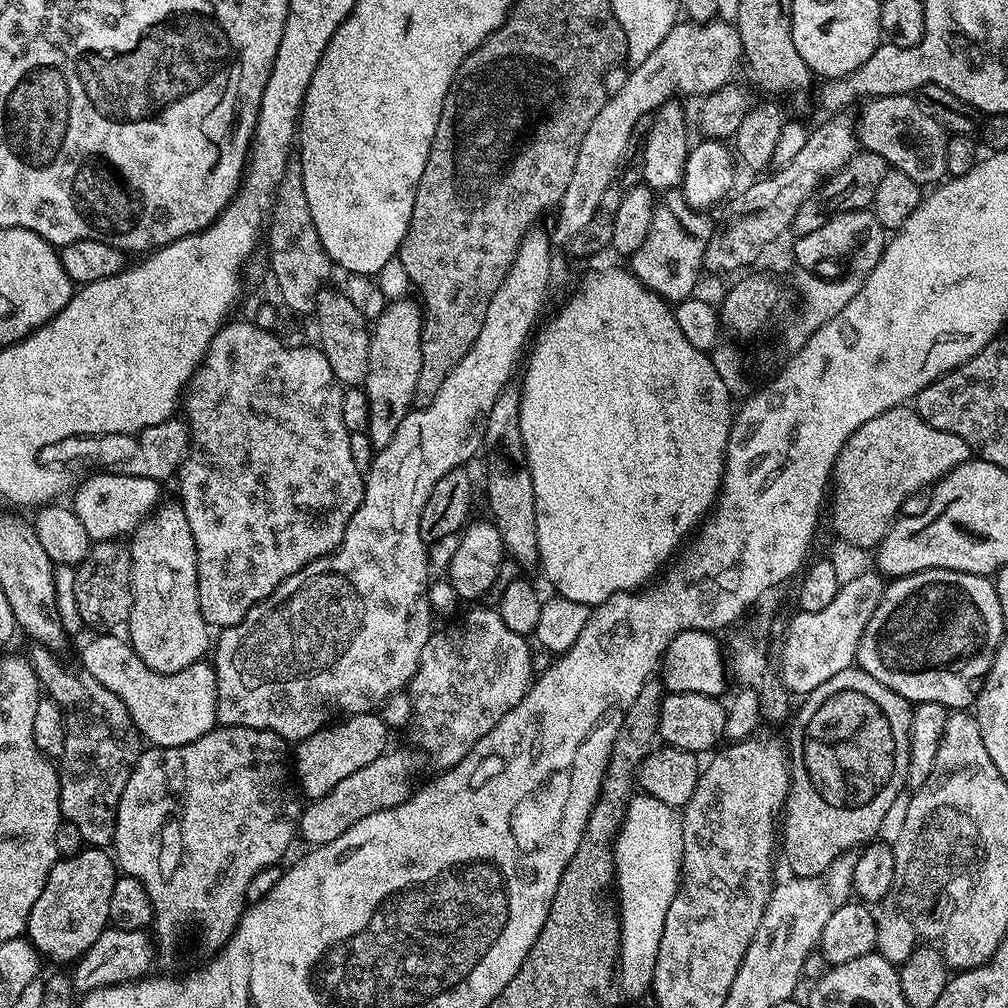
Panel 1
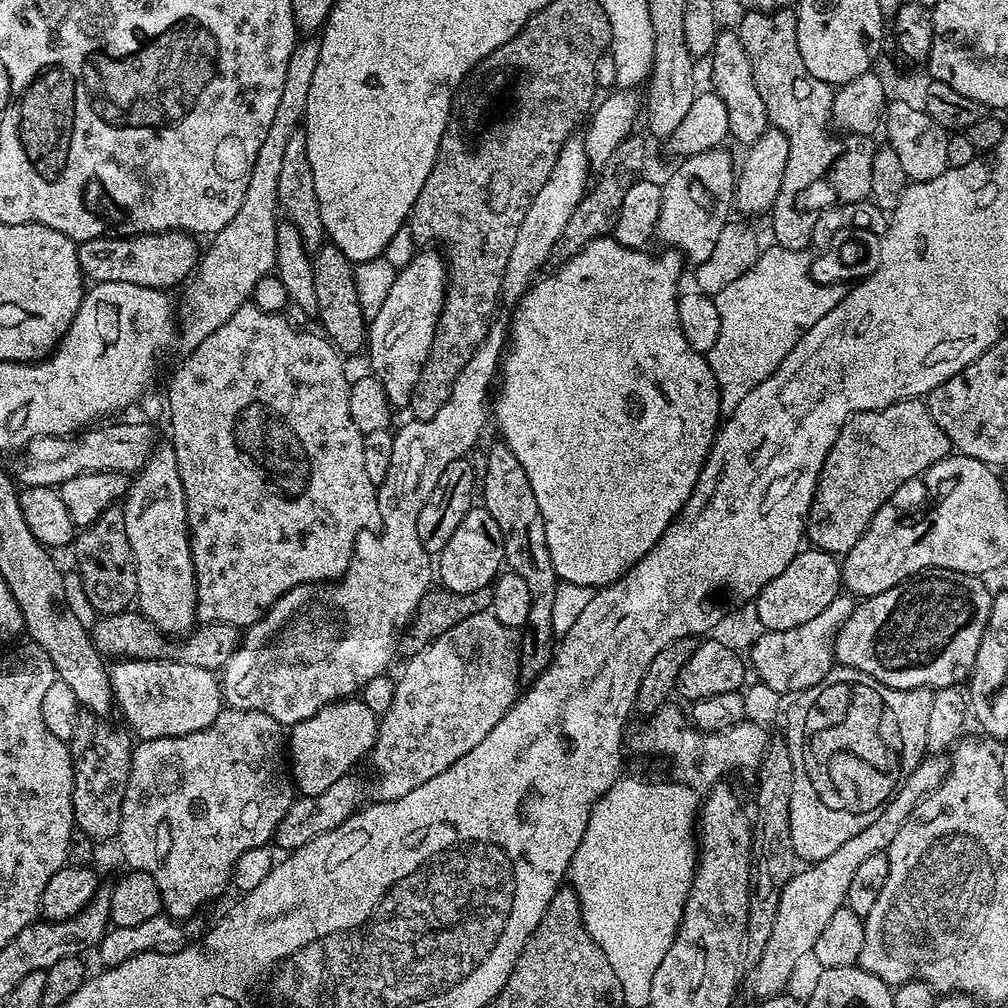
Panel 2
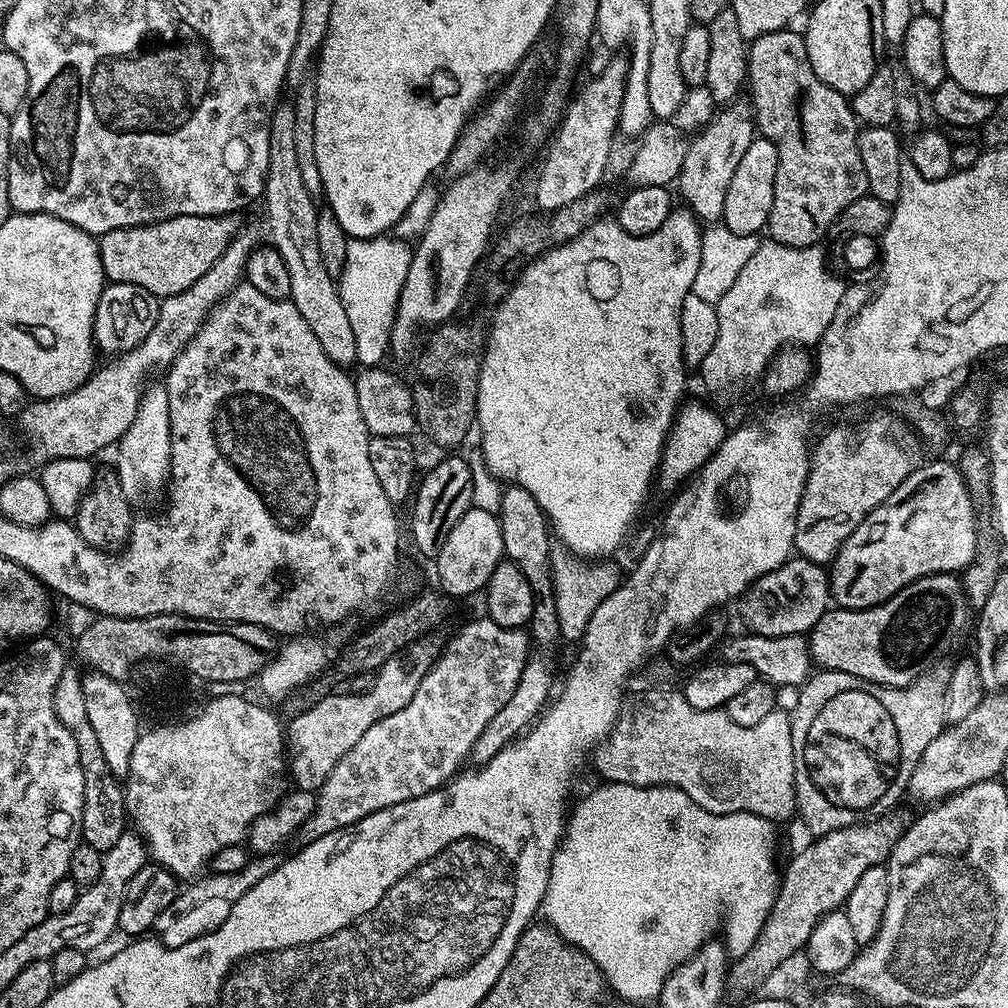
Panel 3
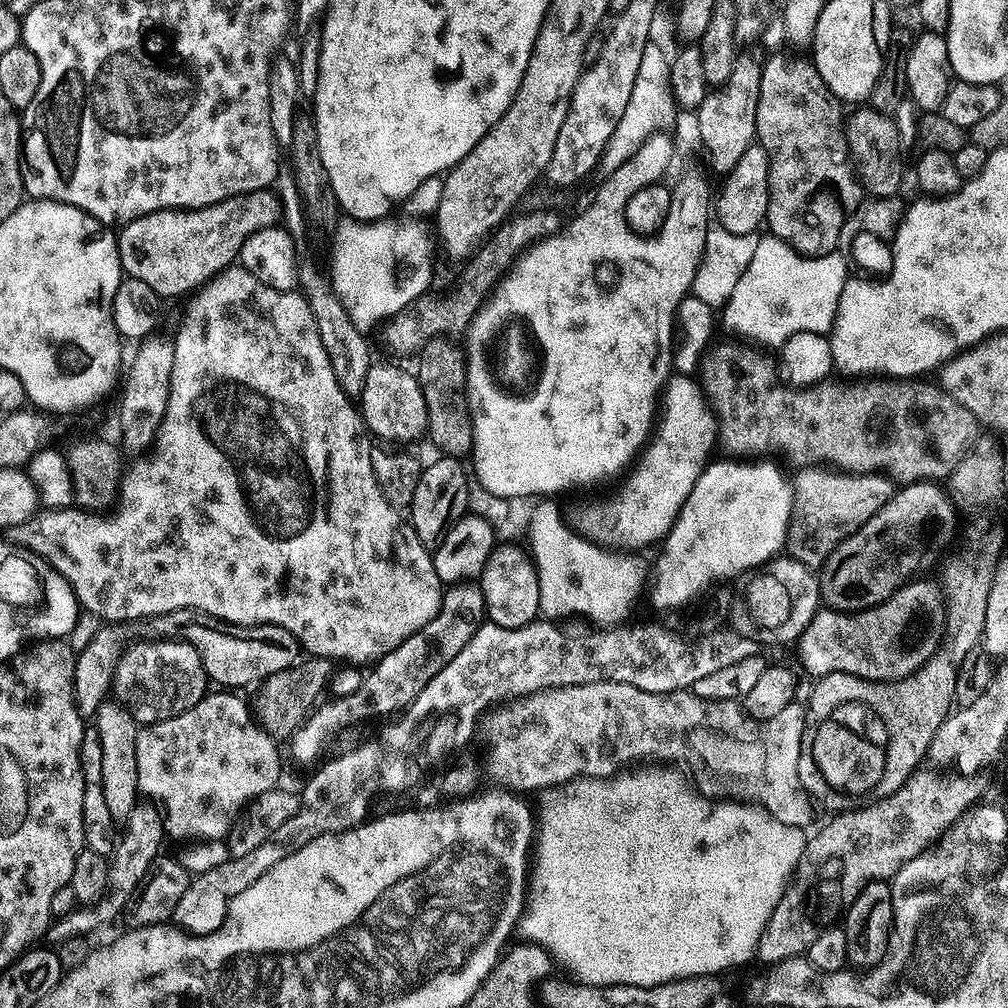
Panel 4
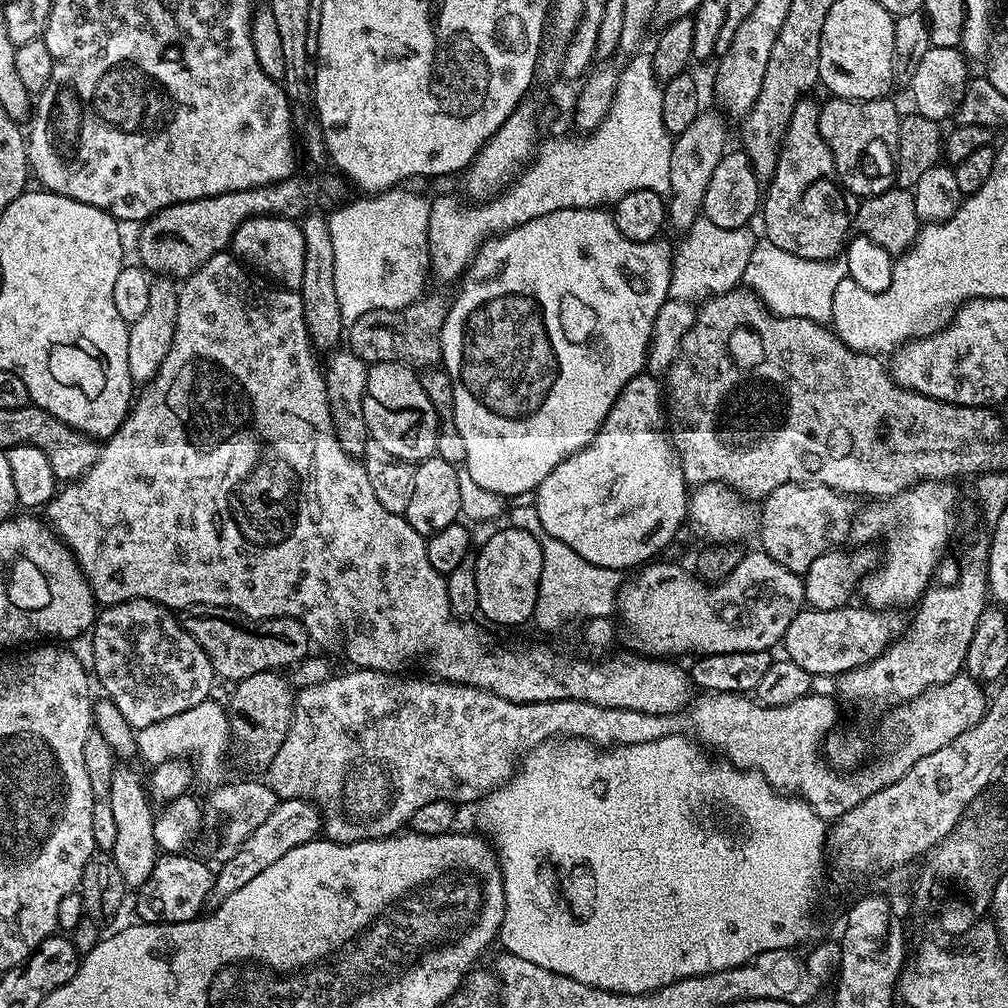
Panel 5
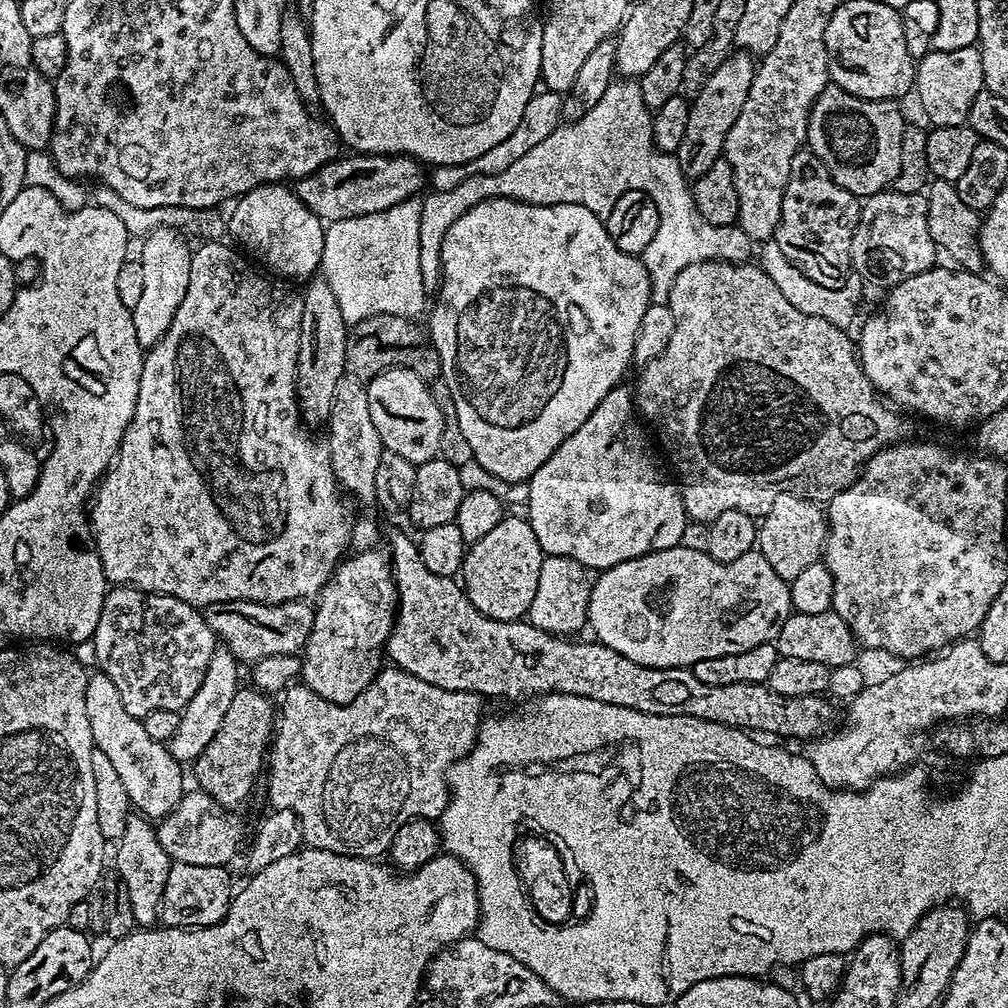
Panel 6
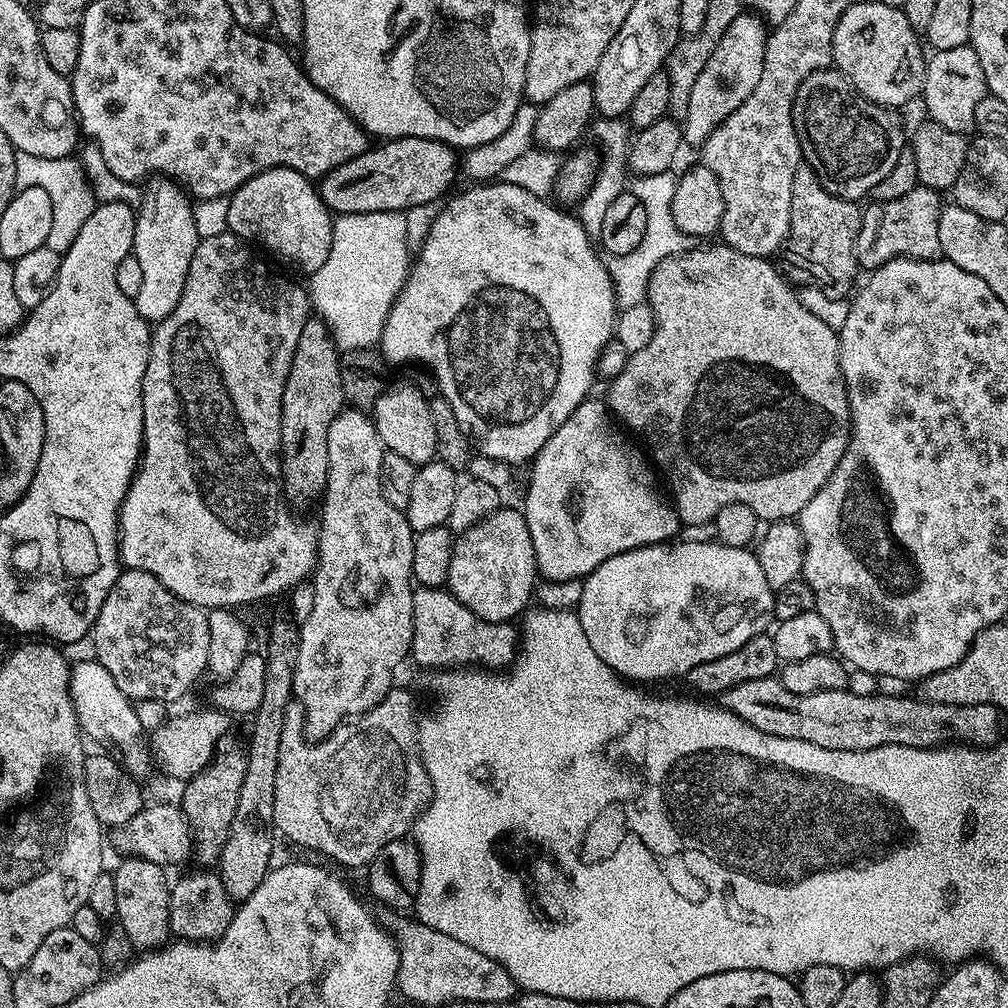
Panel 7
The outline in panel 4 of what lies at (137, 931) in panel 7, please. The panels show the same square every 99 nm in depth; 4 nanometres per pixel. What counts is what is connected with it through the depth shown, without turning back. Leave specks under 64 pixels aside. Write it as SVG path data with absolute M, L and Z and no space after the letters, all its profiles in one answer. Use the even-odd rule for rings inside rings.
M119 702L101 704L94 717L94 726L102 742L102 794L106 794L106 806L117 822L131 821L142 796L138 786L138 746L136 745L140 728L135 718Z

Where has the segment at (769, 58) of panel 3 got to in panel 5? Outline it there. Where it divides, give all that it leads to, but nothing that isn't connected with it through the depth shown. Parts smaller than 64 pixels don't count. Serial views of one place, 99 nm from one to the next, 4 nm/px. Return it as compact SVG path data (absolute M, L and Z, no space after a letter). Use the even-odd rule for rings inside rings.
M801 98L800 101L794 106L794 114L790 114L790 122L786 126L786 130L784 131L784 137L782 137L780 142L780 153L778 154L778 162L776 163L776 169L774 170L774 174L772 177L767 181L766 184L766 191L763 193L762 196L762 217L764 216L764 232L763 235L768 239L770 242L774 242L774 246L782 246L782 250L786 250L790 254L794 254L798 258L806 258L807 260L834 260L837 259L843 253L846 247L846 241L849 239L850 231L848 232L848 227L851 229L854 224L853 217L850 215L850 208L848 212L848 200L850 201L849 193L845 192L844 185L840 183L840 175L838 174L838 170L834 166L834 154L830 154L830 146L826 146L826 138L822 138L822 134L818 130L818 118L820 117L820 104L817 101L812 101L812 98Z

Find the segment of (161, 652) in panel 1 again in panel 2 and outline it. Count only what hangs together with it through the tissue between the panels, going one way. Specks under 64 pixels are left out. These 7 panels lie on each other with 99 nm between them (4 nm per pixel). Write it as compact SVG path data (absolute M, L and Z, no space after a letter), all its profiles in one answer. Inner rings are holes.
M157 443L148 460L131 477L128 491L122 501L126 518L126 538L130 538L130 550L134 550L136 563L136 598L141 616L158 626L161 632L172 638L180 638L192 631L196 618L196 571L192 561L192 541L188 535L188 507L182 490L182 478L178 474L176 449L171 443Z

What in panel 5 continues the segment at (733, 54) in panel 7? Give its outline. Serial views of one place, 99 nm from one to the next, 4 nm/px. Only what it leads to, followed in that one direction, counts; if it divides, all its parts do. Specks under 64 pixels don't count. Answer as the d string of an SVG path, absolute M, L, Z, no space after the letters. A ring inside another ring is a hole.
M701 111L693 127L672 141L670 170L674 174L670 196L670 224L686 230L701 215L706 198L706 186L710 186L710 174L714 174L718 162L724 156L728 140L725 117L719 111Z

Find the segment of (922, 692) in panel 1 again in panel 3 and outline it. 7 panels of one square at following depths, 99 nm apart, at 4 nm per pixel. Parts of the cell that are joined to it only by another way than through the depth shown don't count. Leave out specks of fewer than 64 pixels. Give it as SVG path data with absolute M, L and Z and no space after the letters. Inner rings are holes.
M933 572L930 576L923 576L912 584L907 584L901 592L894 594L886 602L875 604L872 608L853 610L836 606L824 612L807 637L808 650L813 661L821 669L829 672L849 672L875 684L904 688L916 680L918 669L921 667L920 660L932 662L937 658L944 658L944 655L963 638L964 631L967 628L969 631L968 612L970 613L970 605L968 596L964 593L963 583L955 575L947 572Z

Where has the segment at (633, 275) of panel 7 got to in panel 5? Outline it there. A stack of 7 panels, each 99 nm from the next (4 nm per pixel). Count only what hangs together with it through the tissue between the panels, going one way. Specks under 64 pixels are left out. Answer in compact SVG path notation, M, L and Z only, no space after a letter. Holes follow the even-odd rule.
M698 218L683 233L684 236L674 248L672 277L669 297L674 300L703 302L710 296L731 292L744 279L746 262L750 262L750 250L754 250L758 239L751 227L723 228L714 222Z

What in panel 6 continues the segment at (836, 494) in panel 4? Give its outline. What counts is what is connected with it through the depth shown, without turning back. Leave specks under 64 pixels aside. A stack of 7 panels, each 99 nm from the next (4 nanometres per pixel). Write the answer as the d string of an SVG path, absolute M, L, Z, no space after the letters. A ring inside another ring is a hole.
M791 490L780 492L758 524L758 551L770 562L778 578L791 582L806 566L817 563L828 540L828 518L815 500L796 496Z

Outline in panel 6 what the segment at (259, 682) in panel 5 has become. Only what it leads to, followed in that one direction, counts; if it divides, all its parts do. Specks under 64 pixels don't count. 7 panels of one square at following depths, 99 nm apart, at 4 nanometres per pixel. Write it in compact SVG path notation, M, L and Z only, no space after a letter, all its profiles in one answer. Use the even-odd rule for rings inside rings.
M241 686L236 689L230 707L226 709L226 718L222 718L222 726L218 726L218 734L202 750L202 754L194 761L196 768L196 780L199 787L208 796L214 798L214 802L221 808L229 810L239 809L239 804L252 792L256 779L261 779L266 768L266 757L270 752L270 745L274 739L274 704L264 692L253 686Z

